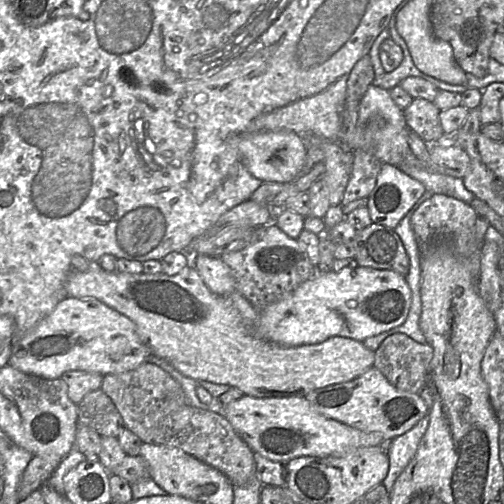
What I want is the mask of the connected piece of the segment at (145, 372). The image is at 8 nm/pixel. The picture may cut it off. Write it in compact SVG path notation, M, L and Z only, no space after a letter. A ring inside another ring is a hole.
M148 361L127 372L105 375L100 389L114 403L123 420L123 426L137 435L143 443L153 443L159 422L186 405L181 385L166 371Z

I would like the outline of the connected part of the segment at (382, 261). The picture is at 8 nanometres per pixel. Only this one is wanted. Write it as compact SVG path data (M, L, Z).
M371 223L356 230L352 242L357 266L392 270L404 277L408 274L409 257L393 229Z

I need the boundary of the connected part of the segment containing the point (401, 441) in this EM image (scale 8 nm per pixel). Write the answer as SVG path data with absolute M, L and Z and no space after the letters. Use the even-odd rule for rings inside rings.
M427 386L419 395L427 406L425 415L412 429L392 439L386 446L386 452L389 457L389 470L382 485L385 486L389 494L391 494L397 477L414 457L429 424L433 396Z

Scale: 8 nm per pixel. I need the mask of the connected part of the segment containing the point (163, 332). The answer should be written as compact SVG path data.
M191 263L175 275L72 270L66 291L72 297L96 298L126 316L135 324L137 334L152 354L169 362L184 376L197 382L229 385L248 396L305 396L312 390L353 380L374 366L375 351L366 348L361 341L346 337L335 336L318 344L295 347L267 340L258 333L259 310L238 292L228 296L213 293Z

